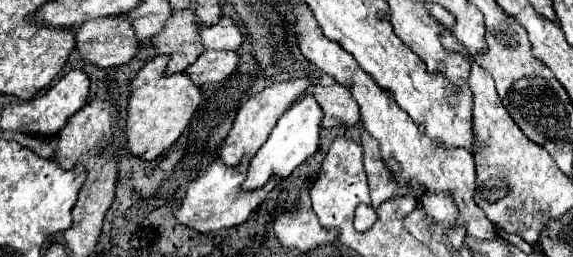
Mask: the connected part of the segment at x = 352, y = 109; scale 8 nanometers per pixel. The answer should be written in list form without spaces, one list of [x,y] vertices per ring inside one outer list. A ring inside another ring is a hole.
[[[342,84],[332,86],[310,86],[306,90],[308,94],[314,94],[320,108],[324,110],[324,128],[352,128],[360,122],[360,108],[358,102],[352,98],[350,88]]]

